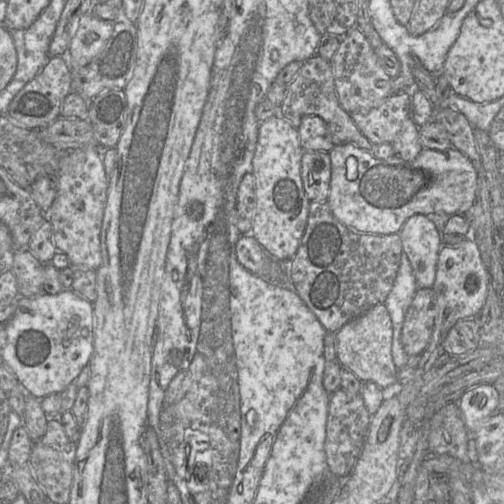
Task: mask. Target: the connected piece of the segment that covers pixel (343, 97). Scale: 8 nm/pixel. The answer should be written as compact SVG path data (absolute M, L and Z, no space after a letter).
M357 26L341 37L340 45L330 63L339 104L347 113L367 113L392 95L392 79L380 66L375 49Z

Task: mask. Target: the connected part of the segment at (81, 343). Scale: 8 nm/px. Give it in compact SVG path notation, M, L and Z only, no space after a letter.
M64 288L55 295L43 291L33 297L19 296L16 305L13 316L6 322L7 344L1 362L15 374L30 397L43 399L51 394L61 394L75 382L83 368L90 365L95 333L93 303L76 294L71 288Z

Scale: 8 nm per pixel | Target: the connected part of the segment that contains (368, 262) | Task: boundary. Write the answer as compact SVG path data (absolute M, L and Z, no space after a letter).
M310 201L306 228L299 247L288 262L288 285L299 295L327 332L336 333L350 320L384 303L392 289L402 255L399 233L354 234L332 214L327 203Z

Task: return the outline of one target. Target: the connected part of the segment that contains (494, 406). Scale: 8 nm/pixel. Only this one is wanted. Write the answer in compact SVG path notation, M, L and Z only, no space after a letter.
M482 384L466 391L458 401L465 426L470 434L498 411L500 395L491 384Z

